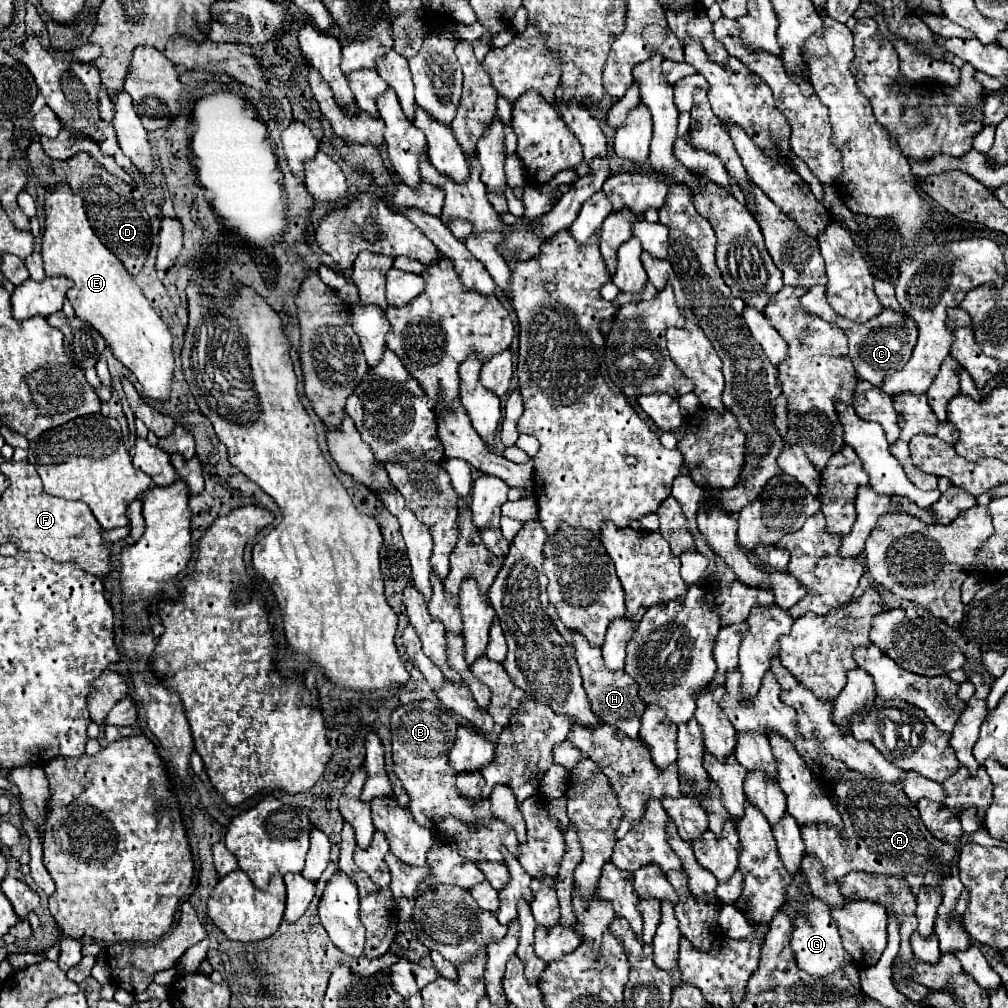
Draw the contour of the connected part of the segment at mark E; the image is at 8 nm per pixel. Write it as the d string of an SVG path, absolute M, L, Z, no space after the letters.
M55 185L53 191L45 193L41 257L45 275L63 275L73 281L67 299L71 301L75 315L91 323L105 337L113 355L137 377L149 399L167 401L173 381L171 333L143 297L123 263L93 233L81 197L75 195L69 185Z

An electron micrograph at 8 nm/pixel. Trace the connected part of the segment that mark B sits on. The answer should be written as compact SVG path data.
M413 701L399 705L391 713L391 733L393 733L393 763L395 775L401 779L403 789L407 791L411 803L409 809L417 823L435 827L445 815L455 815L465 823L483 823L491 821L491 811L485 801L471 803L455 787L455 769L449 765L449 751L455 741L457 721L449 711L431 701Z

